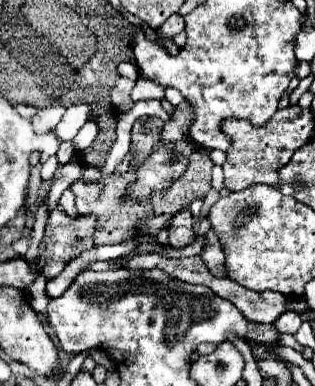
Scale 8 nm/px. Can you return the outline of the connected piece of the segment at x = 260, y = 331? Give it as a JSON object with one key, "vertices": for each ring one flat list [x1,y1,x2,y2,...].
{"vertices":[[250,323,248,325,248,333,246,339,256,341,258,345,270,345,278,341,278,333,274,331,272,325,258,325,258,323]]}

